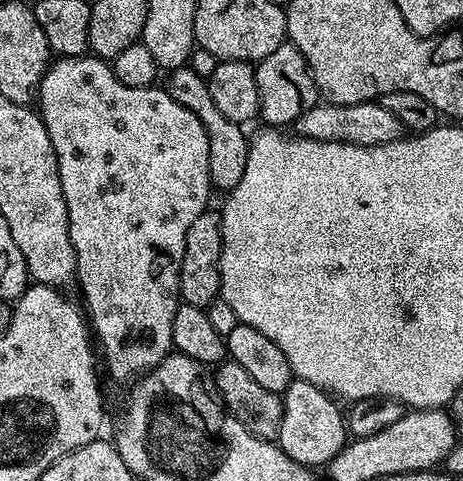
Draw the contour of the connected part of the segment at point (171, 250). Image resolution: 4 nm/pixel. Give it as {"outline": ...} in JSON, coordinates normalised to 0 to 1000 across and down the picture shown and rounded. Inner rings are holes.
{"outline":[[[210,116],[175,121],[136,121],[110,127],[99,141],[99,156],[78,189],[78,227],[95,249],[95,266],[104,266],[104,283],[112,291],[112,308],[121,316],[130,383],[138,391],[138,416],[147,432],[151,459],[151,497],[156,516],[168,534],[164,595],[177,601],[186,617],[184,651],[199,680],[201,701],[216,721],[216,736],[229,742],[229,769],[246,794],[287,796],[346,759],[359,738],[376,728],[371,707],[371,657],[380,657],[380,640],[389,634],[389,557],[397,541],[397,499],[406,499],[406,474],[415,474],[415,457],[432,449],[456,426],[454,403],[454,318],[449,316],[449,274],[441,258],[397,216],[380,216],[367,193],[354,183],[330,179],[279,179],[246,156],[246,139],[235,127]]]}

